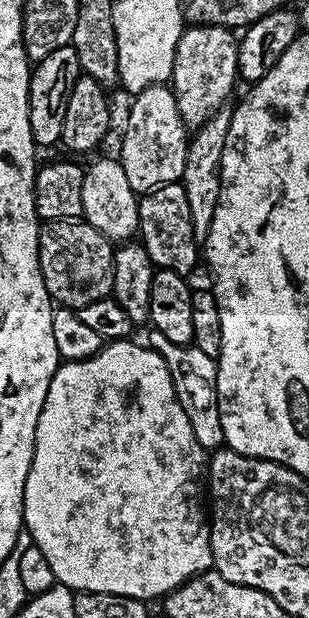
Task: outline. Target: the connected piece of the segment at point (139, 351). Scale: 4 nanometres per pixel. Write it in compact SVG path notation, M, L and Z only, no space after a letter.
M130 338L117 339L108 342L99 352L88 359L72 359L60 362L59 368L53 373L53 381L49 381L49 393L45 393L45 405L41 409L41 417L37 421L37 433L35 434L35 448L33 449L33 461L29 469L29 477L25 481L25 493L23 494L23 526L26 534L30 535L32 544L45 553L45 561L49 561L49 566L53 569L56 580L70 588L72 592L92 591L93 593L117 593L121 597L133 597L144 601L158 600L166 597L172 591L176 591L183 583L187 583L202 571L212 570L211 561L211 524L209 522L209 511L205 506L205 480L209 475L209 455L199 444L197 437L193 437L193 425L189 425L189 417L185 417L185 409L181 409L181 401L177 401L177 393L173 389L173 377L165 365L165 361L153 350L152 347L144 345L142 342L131 343Z

